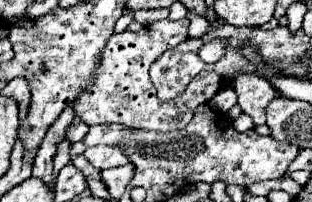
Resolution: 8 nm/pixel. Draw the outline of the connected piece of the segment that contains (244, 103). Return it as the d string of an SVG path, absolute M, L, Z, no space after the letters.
M241 73L241 77L235 77L233 89L237 93L237 103L253 119L253 125L255 127L263 125L265 123L265 107L267 107L267 103L279 95L271 87L271 83L261 75Z

